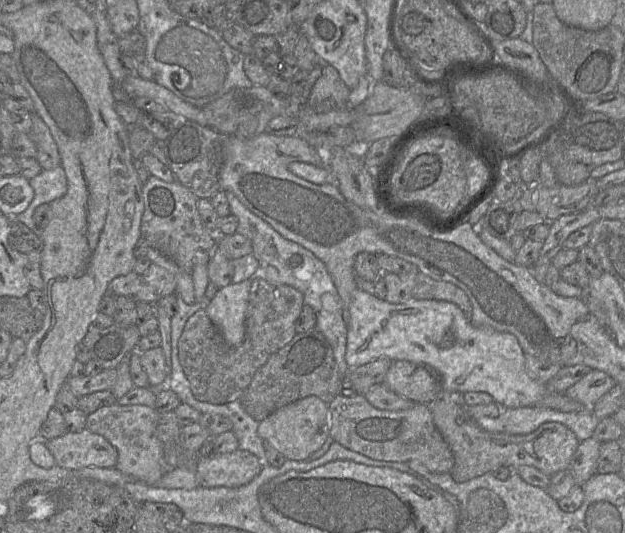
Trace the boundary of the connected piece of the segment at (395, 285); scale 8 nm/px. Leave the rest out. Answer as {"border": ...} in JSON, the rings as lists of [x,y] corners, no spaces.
{"border":[[[418,269],[408,274],[385,273],[382,275],[387,290],[385,300],[390,304],[401,304],[411,300],[447,301],[457,305],[469,319],[471,318],[473,309],[467,294],[452,283],[436,281],[424,275]]]}

